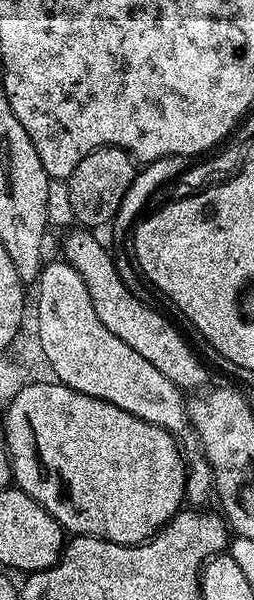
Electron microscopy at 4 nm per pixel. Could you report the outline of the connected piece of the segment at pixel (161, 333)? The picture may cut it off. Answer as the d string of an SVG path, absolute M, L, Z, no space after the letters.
M78 230L72 234L68 240L64 239L61 244L61 256L67 263L73 266L73 270L77 270L77 274L81 274L81 278L85 281L85 286L89 289L89 298L93 298L93 310L97 314L97 318L101 318L101 322L113 334L117 334L117 338L121 338L121 342L125 342L125 346L130 346L132 350L137 350L137 354L141 354L141 358L146 358L152 366L157 366L157 370L161 370L161 374L165 374L165 378L169 378L169 382L173 382L181 390L187 388L195 388L191 390L199 390L204 387L203 383L207 380L207 368L199 361L197 353L191 349L191 344L185 337L179 333L179 328L171 320L166 320L161 313L155 308L150 308L136 293L130 292L125 282L121 280L121 275L115 269L116 257L107 253L107 248L98 240L96 233L91 230Z

